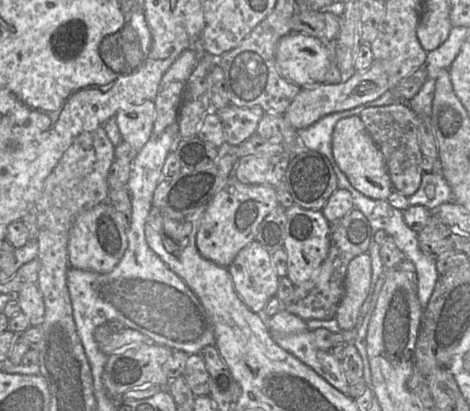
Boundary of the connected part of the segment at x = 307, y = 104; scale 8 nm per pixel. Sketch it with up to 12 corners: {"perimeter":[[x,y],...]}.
{"perimeter":[[375,59],[339,84],[301,87],[283,116],[300,130],[389,91]]}

